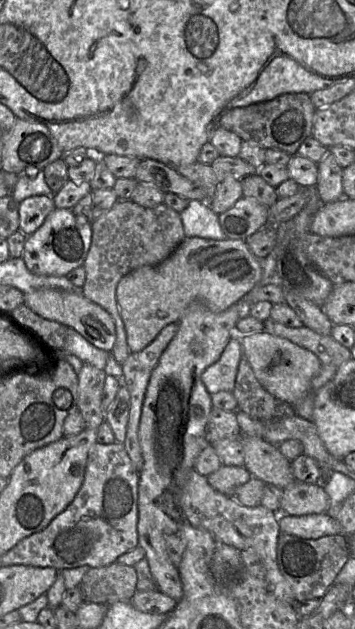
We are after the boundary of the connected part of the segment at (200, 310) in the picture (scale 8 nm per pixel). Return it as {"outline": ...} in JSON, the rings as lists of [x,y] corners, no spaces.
{"outline":[[[264,281],[253,288],[244,298],[221,312],[212,312],[202,303],[193,303],[178,322],[178,331],[166,347],[153,369],[146,389],[138,437],[143,457],[143,465],[139,471],[138,483],[138,545],[145,551],[150,572],[154,578],[156,589],[179,601],[183,595],[183,587],[179,568],[175,566],[166,550],[165,537],[180,533],[183,524],[181,496],[190,472],[195,469],[196,459],[209,444],[205,440],[205,426],[212,411],[211,394],[207,391],[201,376],[222,355],[228,342],[235,334],[237,322],[249,315],[252,304],[267,301],[274,304],[285,302],[284,290],[275,281]]]}

